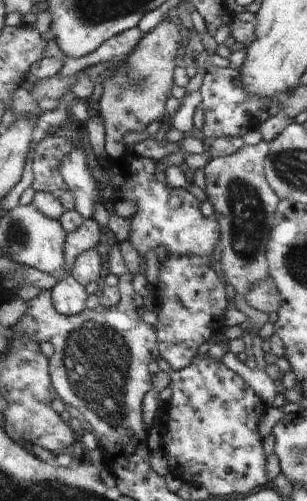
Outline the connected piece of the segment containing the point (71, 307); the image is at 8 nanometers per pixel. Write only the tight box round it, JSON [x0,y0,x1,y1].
[50,274,88,316]

